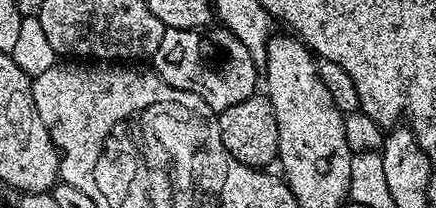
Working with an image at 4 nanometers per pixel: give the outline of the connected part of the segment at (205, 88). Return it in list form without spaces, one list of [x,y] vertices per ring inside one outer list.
[[[225,28],[220,29],[212,42],[206,42],[201,35],[199,30],[164,29],[153,59],[154,73],[173,88],[201,96],[201,100],[216,112],[233,108],[233,104],[241,104],[241,100],[249,100],[256,93],[258,86],[255,85],[258,82],[260,85],[261,70],[249,56],[245,44]]]

